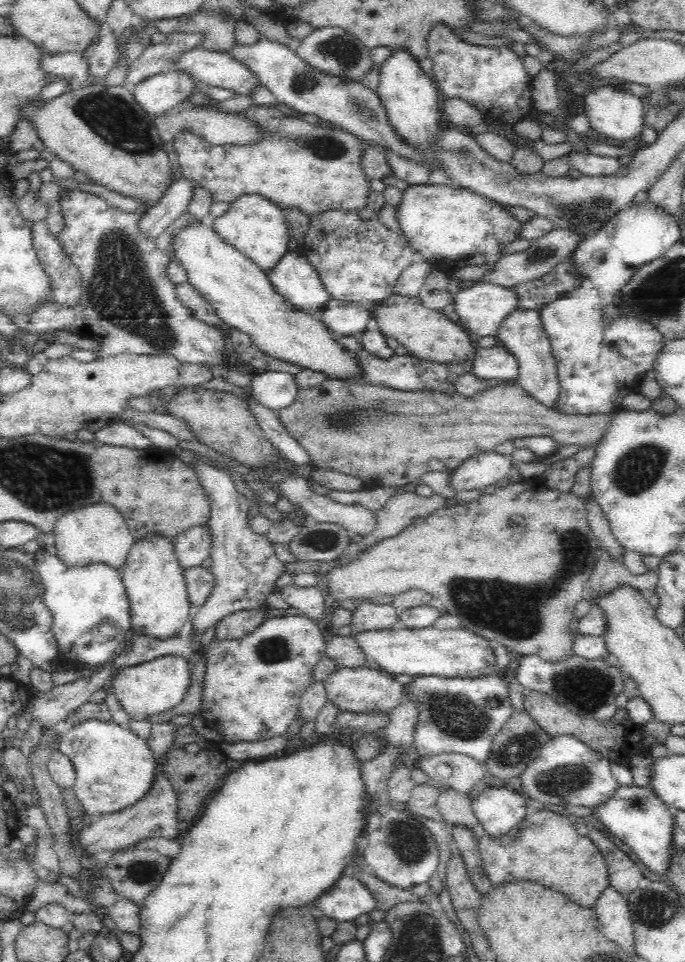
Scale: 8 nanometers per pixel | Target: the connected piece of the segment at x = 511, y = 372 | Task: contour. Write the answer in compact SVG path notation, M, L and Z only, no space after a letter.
M500 344L478 348L472 362L472 373L480 379L504 379L514 382L518 376L516 357Z

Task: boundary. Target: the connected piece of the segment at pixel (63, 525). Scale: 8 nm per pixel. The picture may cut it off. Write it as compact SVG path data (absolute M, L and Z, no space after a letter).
M106 503L86 505L63 514L56 522L54 538L56 539L55 548L58 550L57 556L69 568L104 562L107 566L121 569L135 541L122 513Z

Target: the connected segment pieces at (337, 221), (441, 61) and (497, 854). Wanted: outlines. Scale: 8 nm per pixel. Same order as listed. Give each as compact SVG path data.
M326 210L324 214L310 216L302 247L299 250L308 257L314 270L318 271L322 285L326 287L331 298L362 305L371 305L374 300L382 301L392 295L400 273L413 263L412 256L416 253L404 240L402 234L390 231L377 218L361 220L358 217L358 210L350 210L350 212Z
M445 24L433 26L427 44L429 57L434 61L432 75L436 87L446 98L464 99L482 115L511 126L534 111L529 103L533 78L526 73L520 56L508 46L468 44L459 40Z
M540 810L525 819L501 837L484 835L479 838L480 856L485 866L486 876L492 886L508 881L536 881L552 890L566 895L571 901L585 907L593 907L602 890L610 886L605 858L600 849L586 835L580 835L566 813Z

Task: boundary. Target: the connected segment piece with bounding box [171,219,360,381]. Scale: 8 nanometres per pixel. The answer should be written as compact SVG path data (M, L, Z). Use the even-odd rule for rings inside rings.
M196 219L186 224L186 228L174 232L172 243L172 258L186 269L188 284L216 309L227 325L248 334L262 352L276 360L321 372L330 379L351 378L354 381L360 374L356 355L332 337L333 332L324 322L286 302L270 284L266 271L234 246L226 244L214 229Z

